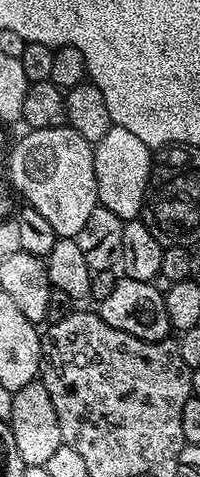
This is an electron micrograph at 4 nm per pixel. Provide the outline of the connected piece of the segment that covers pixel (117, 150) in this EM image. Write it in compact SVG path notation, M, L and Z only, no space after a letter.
M112 124L109 132L94 143L95 175L97 176L97 196L99 205L109 208L113 216L124 220L135 220L142 215L145 192L151 175L153 161L152 147L141 144L133 132Z

